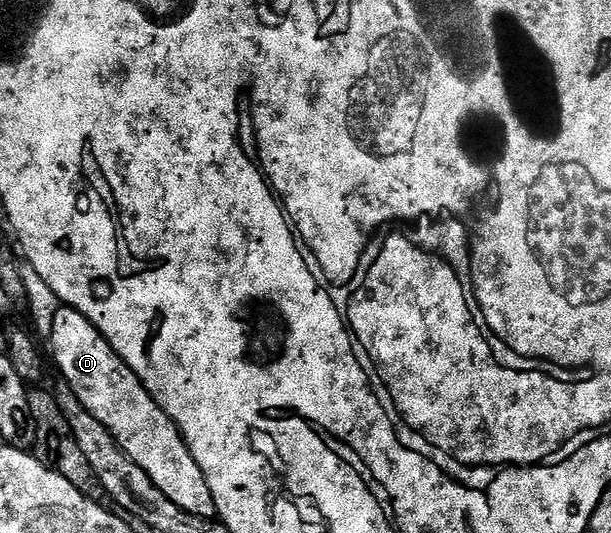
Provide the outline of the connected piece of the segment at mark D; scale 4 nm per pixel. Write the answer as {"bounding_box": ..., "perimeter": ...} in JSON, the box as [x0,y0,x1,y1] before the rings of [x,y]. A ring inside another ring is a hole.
{"bounding_box":[49,308,216,517],"perimeter":[[[61,308],[55,317],[49,341],[55,362],[63,373],[60,374],[62,381],[68,382],[81,404],[85,404],[85,408],[93,412],[105,428],[109,428],[115,443],[138,466],[145,468],[149,480],[153,480],[153,484],[157,484],[173,504],[185,508],[185,512],[193,512],[193,516],[216,517],[213,492],[209,492],[209,484],[205,484],[205,476],[197,460],[193,460],[179,427],[151,399],[139,377],[103,339],[102,332],[81,312]]]}

